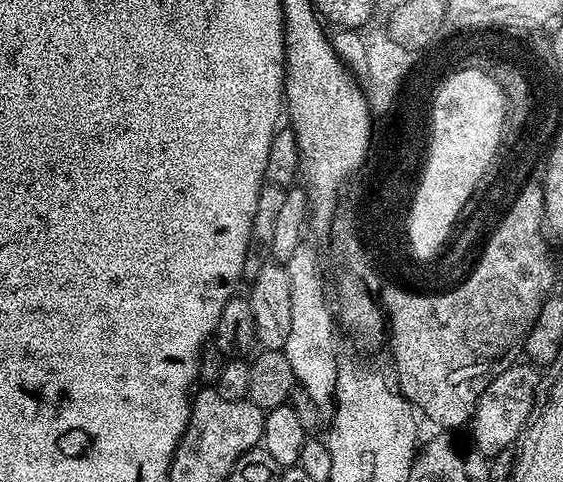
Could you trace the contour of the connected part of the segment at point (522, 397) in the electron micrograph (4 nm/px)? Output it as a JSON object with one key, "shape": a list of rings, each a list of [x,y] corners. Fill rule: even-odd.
{"shape":[[[519,361],[504,369],[504,373],[500,373],[500,377],[493,379],[488,389],[484,389],[484,393],[478,398],[472,420],[474,443],[480,454],[498,455],[501,451],[508,450],[513,443],[515,446],[519,442],[535,410],[534,394],[538,391],[538,371],[537,366]]]}

